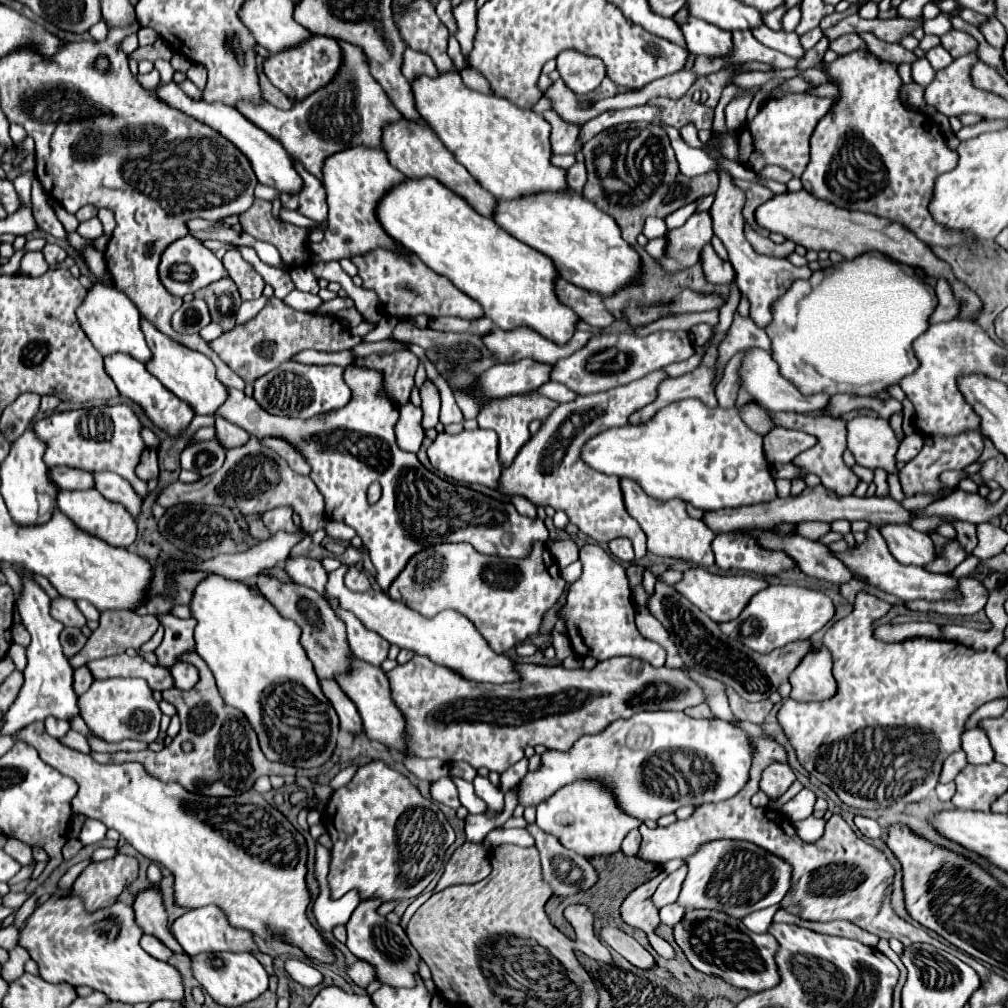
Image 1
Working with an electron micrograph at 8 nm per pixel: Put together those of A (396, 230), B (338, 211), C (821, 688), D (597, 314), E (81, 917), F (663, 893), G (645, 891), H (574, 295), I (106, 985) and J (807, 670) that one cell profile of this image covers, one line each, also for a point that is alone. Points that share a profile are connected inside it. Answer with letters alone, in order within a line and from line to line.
A
B
C J
D H
E I
F
G

